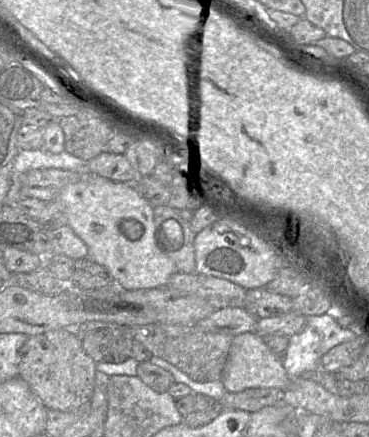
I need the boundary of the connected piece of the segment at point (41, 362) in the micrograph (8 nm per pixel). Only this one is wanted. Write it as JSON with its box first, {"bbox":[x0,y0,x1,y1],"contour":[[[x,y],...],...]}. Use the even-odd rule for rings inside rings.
{"bbox":[18,329,96,412],"contour":[[[65,329],[28,336],[19,349],[18,376],[23,379],[47,409],[71,412],[88,402],[95,388],[96,363],[86,354],[77,335]]]}

